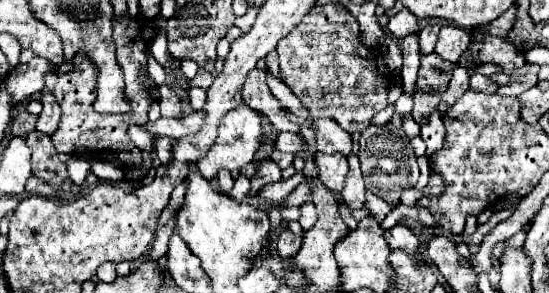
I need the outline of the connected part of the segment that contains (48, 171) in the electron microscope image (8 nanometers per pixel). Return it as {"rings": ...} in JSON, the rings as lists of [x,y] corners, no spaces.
{"rings":[[[33,131],[25,137],[25,141],[33,151],[33,157],[31,157],[33,173],[39,175],[49,187],[59,191],[63,179],[67,177],[67,169],[65,169],[65,163],[59,161],[59,155],[53,147],[51,137],[39,131]]]}

